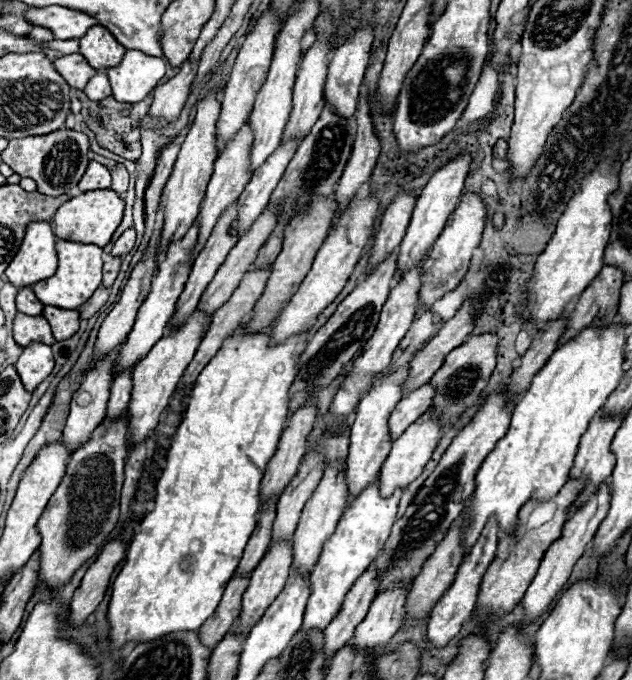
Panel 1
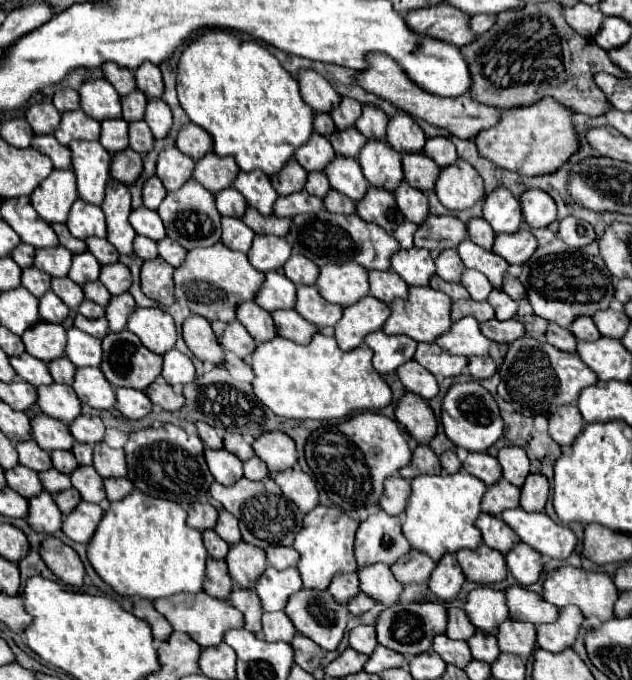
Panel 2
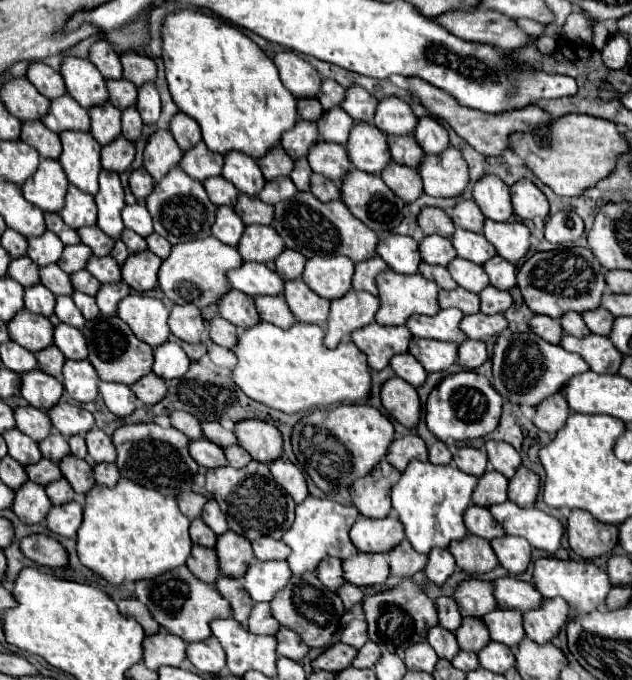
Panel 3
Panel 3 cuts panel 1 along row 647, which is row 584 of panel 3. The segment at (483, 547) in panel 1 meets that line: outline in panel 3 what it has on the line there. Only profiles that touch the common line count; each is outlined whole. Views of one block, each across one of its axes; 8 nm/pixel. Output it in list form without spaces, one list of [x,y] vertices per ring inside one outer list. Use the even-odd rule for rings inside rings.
[[[434,548],[428,554],[428,564],[424,568],[424,574],[428,576],[430,582],[434,582],[436,586],[442,586],[454,572],[456,572],[456,562],[454,556],[444,550],[444,548]]]

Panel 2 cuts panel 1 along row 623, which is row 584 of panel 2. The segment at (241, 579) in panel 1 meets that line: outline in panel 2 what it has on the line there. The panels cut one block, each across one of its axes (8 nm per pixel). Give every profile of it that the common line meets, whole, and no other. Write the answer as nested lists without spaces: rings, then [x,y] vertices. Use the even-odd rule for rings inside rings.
[[[208,558],[206,562],[206,580],[204,580],[204,592],[214,596],[214,598],[220,598],[220,600],[226,600],[230,596],[230,590],[234,588],[234,582],[228,574],[228,566],[224,560],[214,560],[214,558]]]

